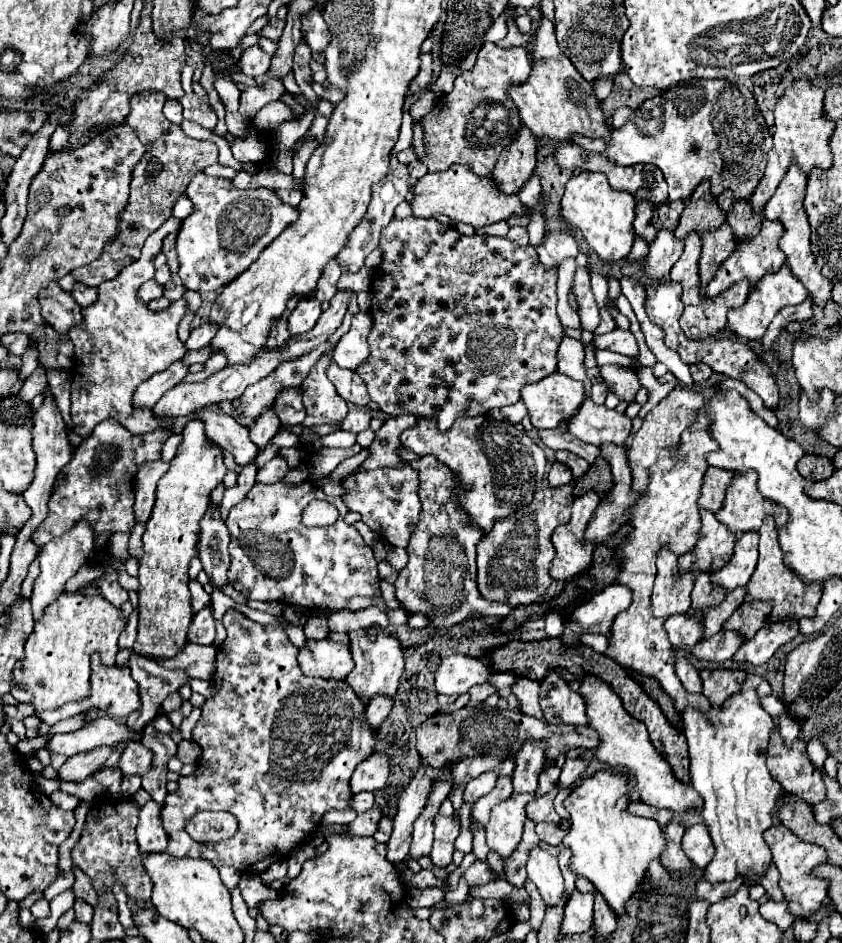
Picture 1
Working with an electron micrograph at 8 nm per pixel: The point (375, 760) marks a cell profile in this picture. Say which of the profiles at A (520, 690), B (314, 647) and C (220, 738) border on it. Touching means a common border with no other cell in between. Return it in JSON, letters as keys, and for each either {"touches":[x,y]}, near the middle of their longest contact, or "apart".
{"A":"apart","B":"apart","C":{"touches":[354,770]}}

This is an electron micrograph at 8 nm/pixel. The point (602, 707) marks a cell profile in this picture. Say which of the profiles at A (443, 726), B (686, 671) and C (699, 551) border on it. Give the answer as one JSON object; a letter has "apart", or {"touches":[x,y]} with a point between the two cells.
{"A":{"touches":[597,735]},"B":"apart","C":"apart"}

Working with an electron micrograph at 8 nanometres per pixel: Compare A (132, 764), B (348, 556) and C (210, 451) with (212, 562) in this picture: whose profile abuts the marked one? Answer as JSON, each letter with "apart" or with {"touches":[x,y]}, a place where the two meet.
{"A":"apart","B":{"touches":[228,549]},"C":{"touches":[200,530]}}

